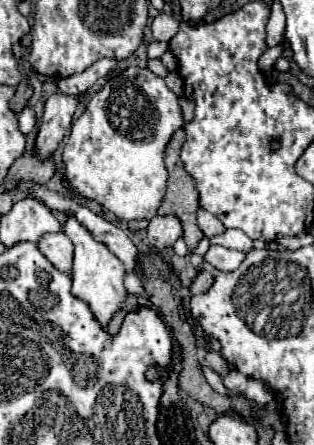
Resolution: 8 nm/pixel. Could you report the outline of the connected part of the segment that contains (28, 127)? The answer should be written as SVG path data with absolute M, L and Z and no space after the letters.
M27 106L27 108L21 112L21 116L19 116L19 130L21 130L23 134L29 134L33 128L35 128L35 114L33 114L33 110Z

